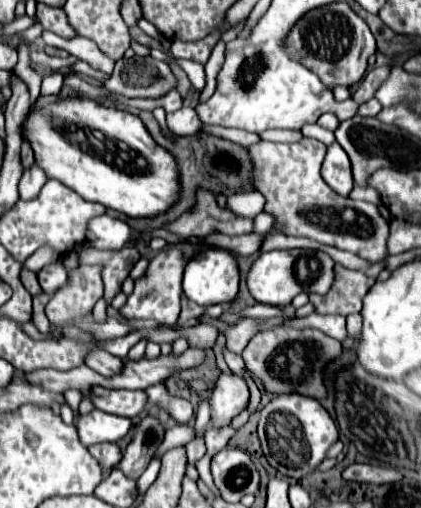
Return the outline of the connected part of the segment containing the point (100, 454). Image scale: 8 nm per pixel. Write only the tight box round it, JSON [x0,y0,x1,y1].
[88,444,122,470]

